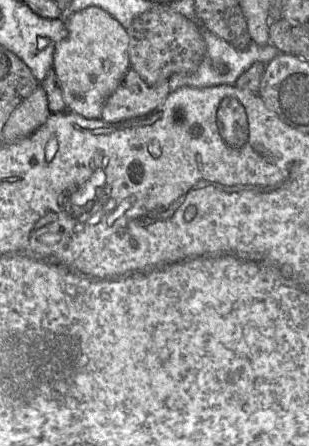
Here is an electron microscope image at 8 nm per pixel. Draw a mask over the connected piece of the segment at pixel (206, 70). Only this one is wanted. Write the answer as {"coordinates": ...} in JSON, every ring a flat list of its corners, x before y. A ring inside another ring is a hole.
{"coordinates":[[201,27,200,32,206,44,205,57,196,71,185,74,173,74,168,79,171,91,177,90,181,87,204,88,222,84,234,85,238,77,252,64,261,62,266,65,281,53,278,48,271,44,260,46,253,41,247,49,240,51,205,28]]}

